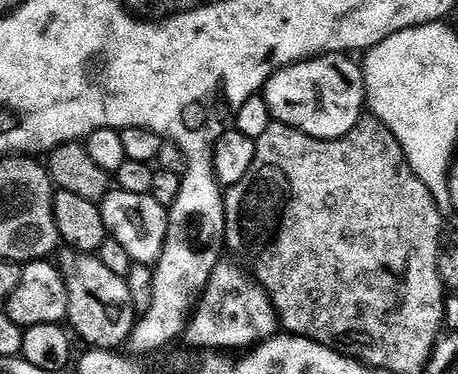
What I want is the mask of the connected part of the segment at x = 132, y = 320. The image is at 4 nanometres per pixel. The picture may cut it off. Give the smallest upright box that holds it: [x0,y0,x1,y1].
[61,250,136,349]

